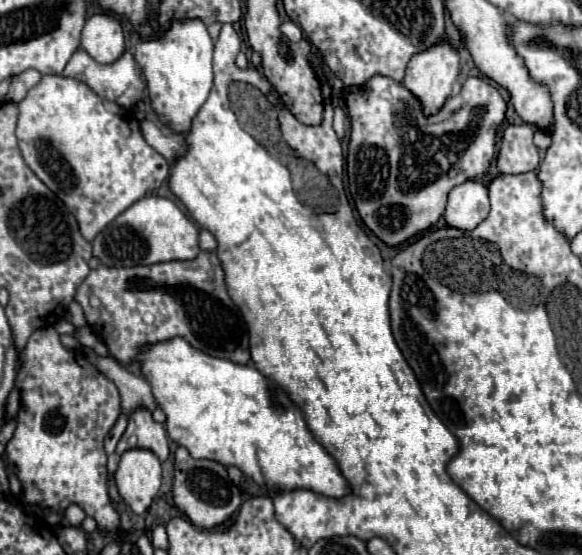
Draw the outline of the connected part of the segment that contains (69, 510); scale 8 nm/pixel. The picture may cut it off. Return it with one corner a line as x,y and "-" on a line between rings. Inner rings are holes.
68,505
68,507
66,507
66,511
64,511
64,517
66,517
66,521
68,521
70,525
80,527
82,519
86,517
86,513
84,513
78,505

